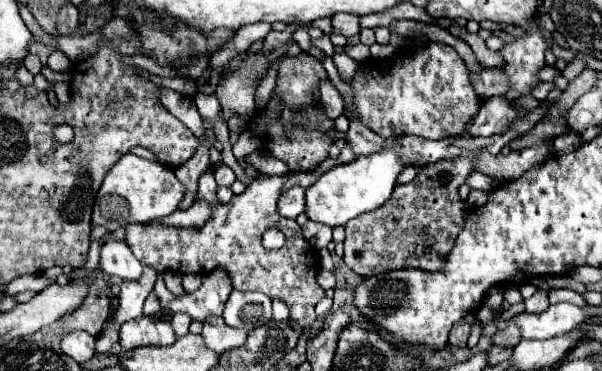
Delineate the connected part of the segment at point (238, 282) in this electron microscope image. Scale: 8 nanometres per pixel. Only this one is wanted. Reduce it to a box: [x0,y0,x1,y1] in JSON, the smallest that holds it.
[126,143,356,329]

